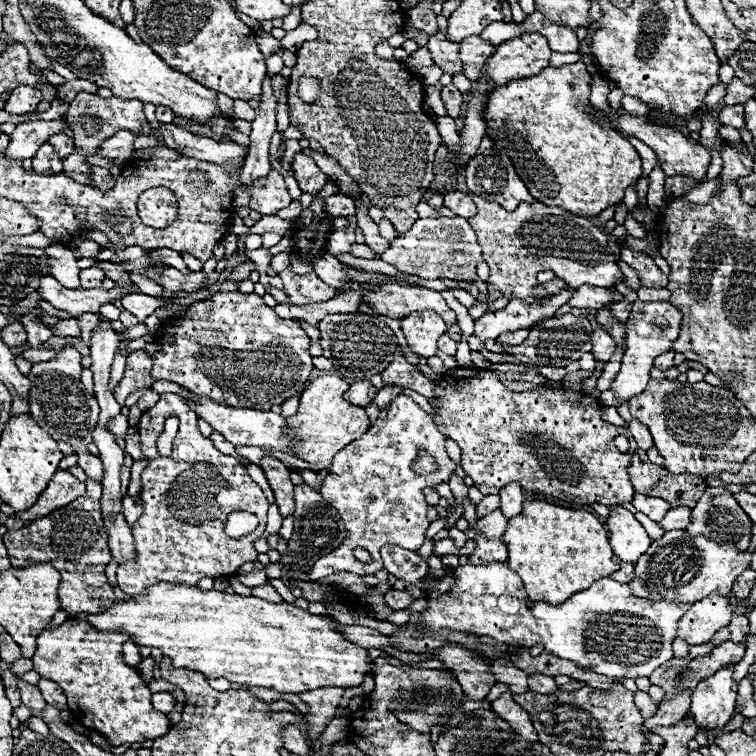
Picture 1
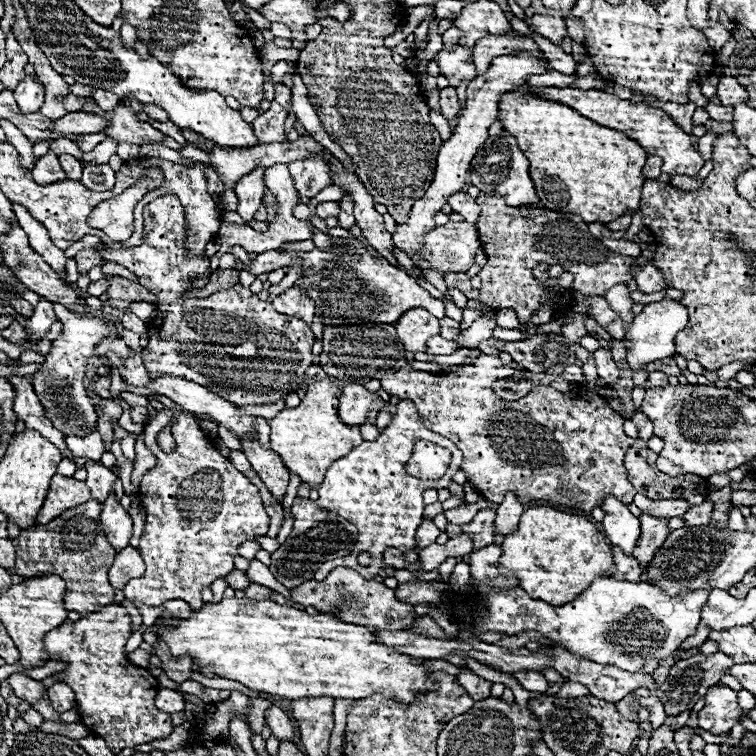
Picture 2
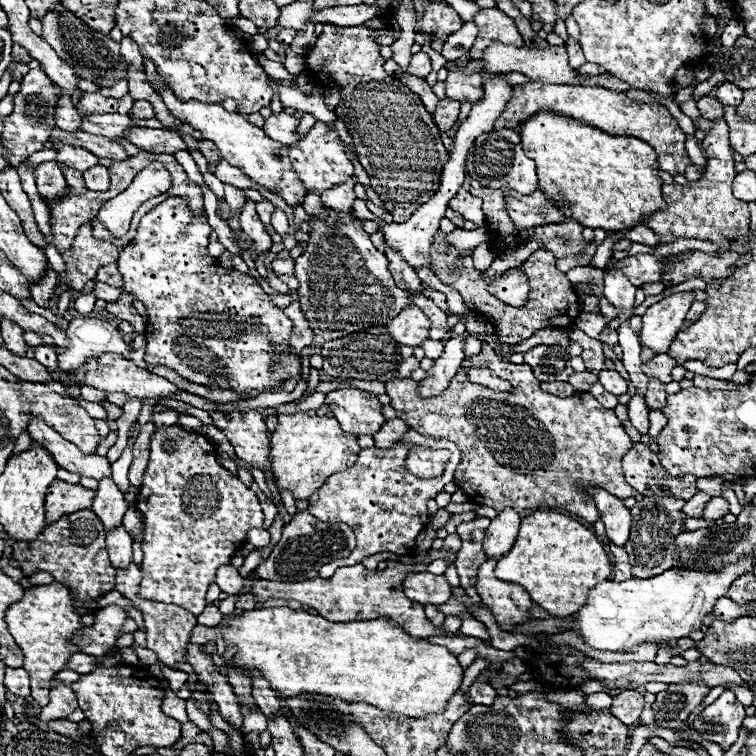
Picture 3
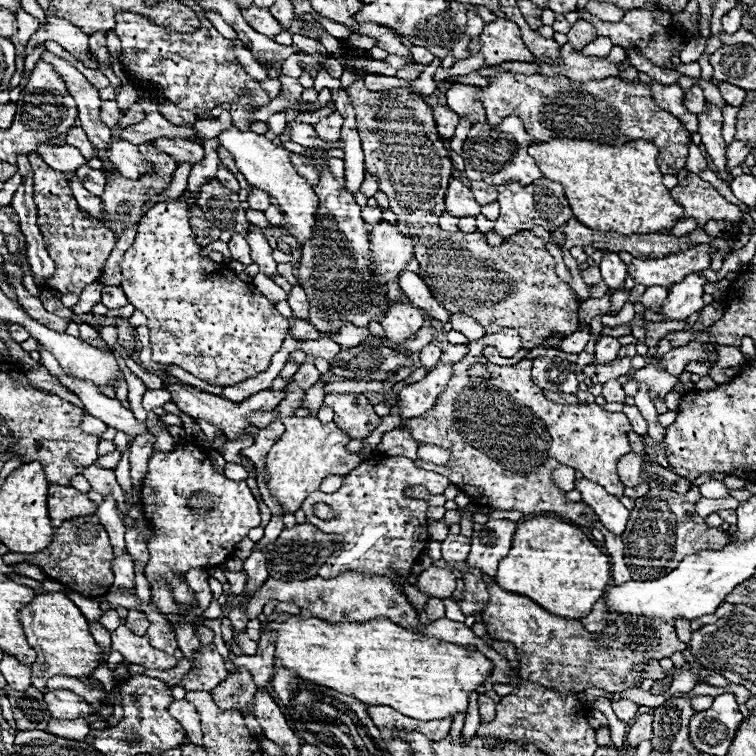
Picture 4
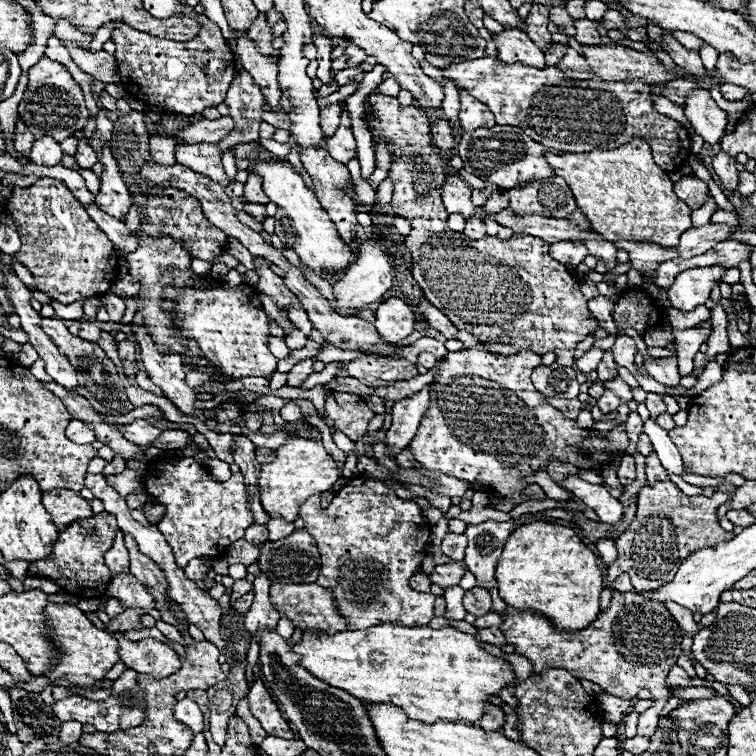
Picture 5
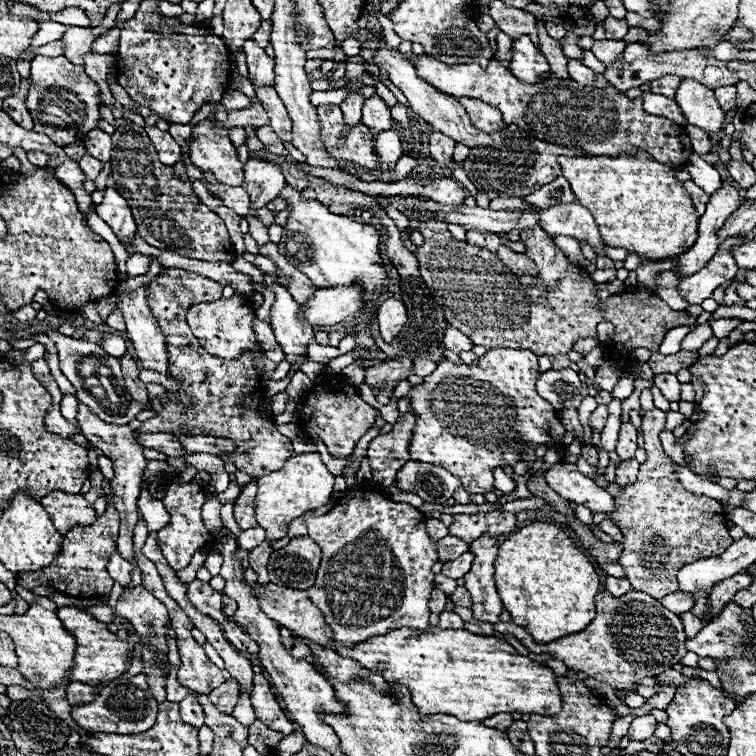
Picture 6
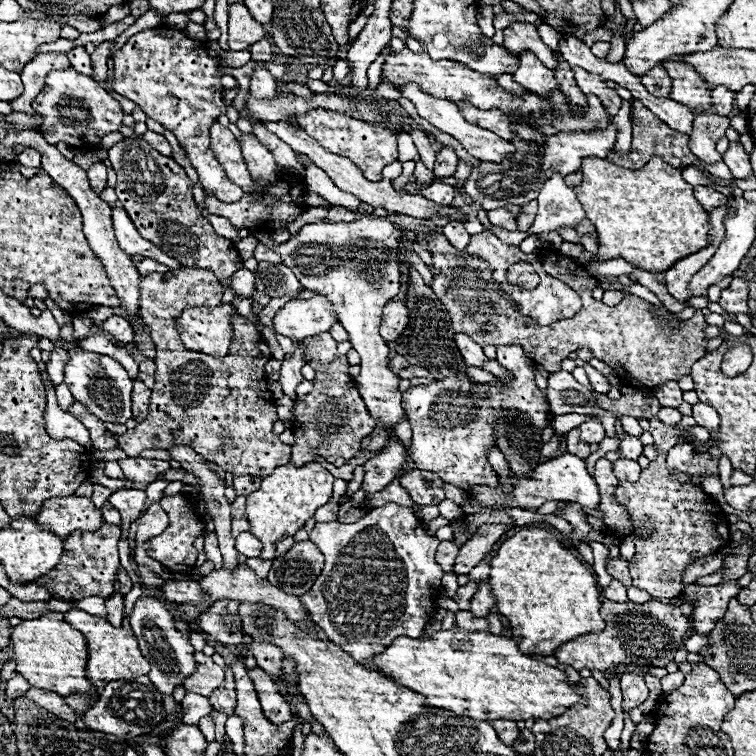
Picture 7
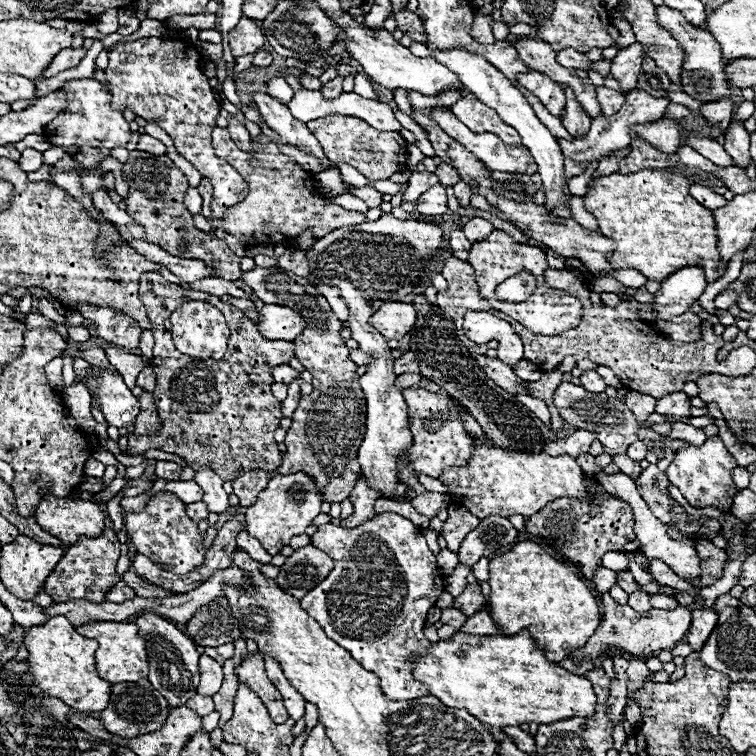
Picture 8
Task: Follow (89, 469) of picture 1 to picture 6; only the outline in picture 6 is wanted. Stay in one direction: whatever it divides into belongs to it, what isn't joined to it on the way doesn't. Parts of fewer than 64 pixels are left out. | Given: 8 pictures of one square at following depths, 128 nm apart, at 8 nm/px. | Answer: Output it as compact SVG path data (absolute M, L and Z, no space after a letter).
M114 552L114 556L108 562L108 572L114 578L114 582L118 582L120 586L128 586L130 584L130 572L132 566L128 560L124 560L118 552Z

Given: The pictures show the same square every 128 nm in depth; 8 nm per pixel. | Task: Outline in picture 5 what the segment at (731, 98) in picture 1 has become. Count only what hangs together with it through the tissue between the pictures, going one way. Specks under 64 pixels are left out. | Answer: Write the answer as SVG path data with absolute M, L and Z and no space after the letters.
M722 84L720 86L720 92L722 92L724 100L742 100L748 94L746 88L740 88L736 84Z

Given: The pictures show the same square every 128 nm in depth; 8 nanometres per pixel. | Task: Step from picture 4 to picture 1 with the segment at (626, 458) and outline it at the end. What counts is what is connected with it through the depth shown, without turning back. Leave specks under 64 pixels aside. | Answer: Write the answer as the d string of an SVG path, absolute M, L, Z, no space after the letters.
M640 448L634 452L630 460L628 474L636 492L654 498L664 498L672 504L672 508L678 506L694 508L706 490L704 478L672 476L672 472L664 472L664 468L652 464L646 456L646 450Z

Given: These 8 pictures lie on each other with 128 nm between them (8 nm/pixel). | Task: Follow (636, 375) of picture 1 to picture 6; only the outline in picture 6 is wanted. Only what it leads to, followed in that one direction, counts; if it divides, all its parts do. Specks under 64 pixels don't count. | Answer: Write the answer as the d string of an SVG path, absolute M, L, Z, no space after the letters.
M732 236L724 240L714 254L714 258L696 274L684 278L678 284L680 294L690 302L690 304L702 304L706 298L712 296L712 292L726 280L732 280L738 272L738 266L732 256L732 248L740 246L746 242L746 236Z

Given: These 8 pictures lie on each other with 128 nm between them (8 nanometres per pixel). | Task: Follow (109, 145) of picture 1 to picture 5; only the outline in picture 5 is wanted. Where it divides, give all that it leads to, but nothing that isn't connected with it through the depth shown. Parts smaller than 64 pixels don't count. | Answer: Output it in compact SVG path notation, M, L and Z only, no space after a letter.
M46 136L46 138L34 142L32 152L30 152L30 160L40 166L56 166L62 160L62 154L64 152L62 152L60 144Z

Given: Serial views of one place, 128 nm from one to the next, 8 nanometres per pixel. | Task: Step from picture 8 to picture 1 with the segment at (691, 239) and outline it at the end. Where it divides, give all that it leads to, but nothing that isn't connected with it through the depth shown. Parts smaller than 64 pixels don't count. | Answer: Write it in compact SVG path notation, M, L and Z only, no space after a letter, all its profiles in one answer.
M584 60L560 68L548 66L532 78L510 80L508 84L494 88L484 110L488 134L494 138L498 148L512 150L508 156L512 156L514 168L532 196L546 206L560 206L562 210L584 218L598 216L602 210L620 204L624 200L626 188L636 184L642 174L642 162L634 146L616 130L602 126L590 118L590 78L592 76L586 72Z

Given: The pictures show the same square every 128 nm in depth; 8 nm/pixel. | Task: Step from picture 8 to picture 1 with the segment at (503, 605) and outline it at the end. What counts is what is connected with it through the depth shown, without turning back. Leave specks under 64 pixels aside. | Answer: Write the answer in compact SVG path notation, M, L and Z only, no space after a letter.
M542 500L524 502L520 516L508 522L502 540L508 546L508 566L524 580L530 600L562 604L568 596L582 592L600 576L610 576L620 566L612 562L608 530L600 520L584 510L570 510Z

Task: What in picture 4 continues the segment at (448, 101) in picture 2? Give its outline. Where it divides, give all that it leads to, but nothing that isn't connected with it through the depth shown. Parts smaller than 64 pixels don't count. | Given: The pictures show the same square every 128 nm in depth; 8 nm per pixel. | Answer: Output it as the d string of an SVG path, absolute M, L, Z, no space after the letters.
M436 106L434 108L434 120L436 120L436 128L438 128L438 136L442 140L450 140L454 136L456 124L460 120L460 116L456 116L450 108L446 106Z

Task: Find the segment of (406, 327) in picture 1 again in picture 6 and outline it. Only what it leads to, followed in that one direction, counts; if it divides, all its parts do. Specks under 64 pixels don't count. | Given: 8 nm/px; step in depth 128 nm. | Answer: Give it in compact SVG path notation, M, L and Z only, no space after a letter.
M388 298L386 302L382 302L378 308L376 320L380 324L382 340L392 342L402 332L402 328L406 326L406 308L404 308L402 300Z

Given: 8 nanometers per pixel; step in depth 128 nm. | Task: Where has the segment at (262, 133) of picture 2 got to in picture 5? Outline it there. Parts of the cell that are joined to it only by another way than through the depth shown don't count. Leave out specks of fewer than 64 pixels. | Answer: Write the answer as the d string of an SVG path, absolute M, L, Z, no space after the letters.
M348 110L342 112L342 124L340 124L338 132L326 140L326 148L332 154L332 158L340 160L342 164L348 164L352 158L356 158L356 140L352 134Z

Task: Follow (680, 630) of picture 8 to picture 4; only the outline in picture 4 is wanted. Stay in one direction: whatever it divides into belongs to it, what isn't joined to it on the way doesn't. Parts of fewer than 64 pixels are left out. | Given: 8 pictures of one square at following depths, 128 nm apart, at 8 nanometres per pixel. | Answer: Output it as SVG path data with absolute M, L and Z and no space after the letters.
M496 582L488 584L488 592L490 602L482 612L482 620L488 624L488 634L496 636L498 640L508 640L518 648L522 680L538 682L546 688L558 690L560 694L582 692L592 686L612 694L638 688L642 678L640 672L634 670L636 664L664 660L686 650L686 644L678 640L674 628L660 618L646 624L644 620L618 616L616 622L612 622L604 632L592 634L578 620L554 616L524 596L504 592Z

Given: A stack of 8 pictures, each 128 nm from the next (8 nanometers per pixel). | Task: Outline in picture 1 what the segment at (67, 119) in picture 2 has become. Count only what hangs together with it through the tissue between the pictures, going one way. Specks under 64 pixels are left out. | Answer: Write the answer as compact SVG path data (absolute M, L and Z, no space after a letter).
M66 118L58 120L30 120L16 126L10 136L10 144L6 148L6 156L10 160L26 160L32 158L40 144L46 144L52 134L64 134L64 128L70 126Z

